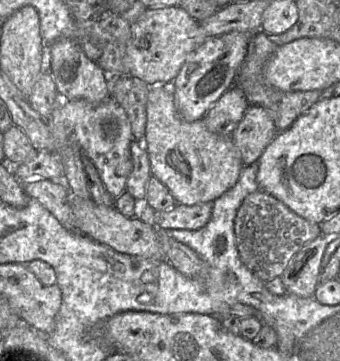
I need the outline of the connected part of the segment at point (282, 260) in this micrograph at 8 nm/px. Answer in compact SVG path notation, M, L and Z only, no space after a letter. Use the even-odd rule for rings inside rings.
M255 191L241 203L234 219L236 246L245 266L264 282L281 277L290 259L322 234L320 224L311 222L292 211L275 196Z

